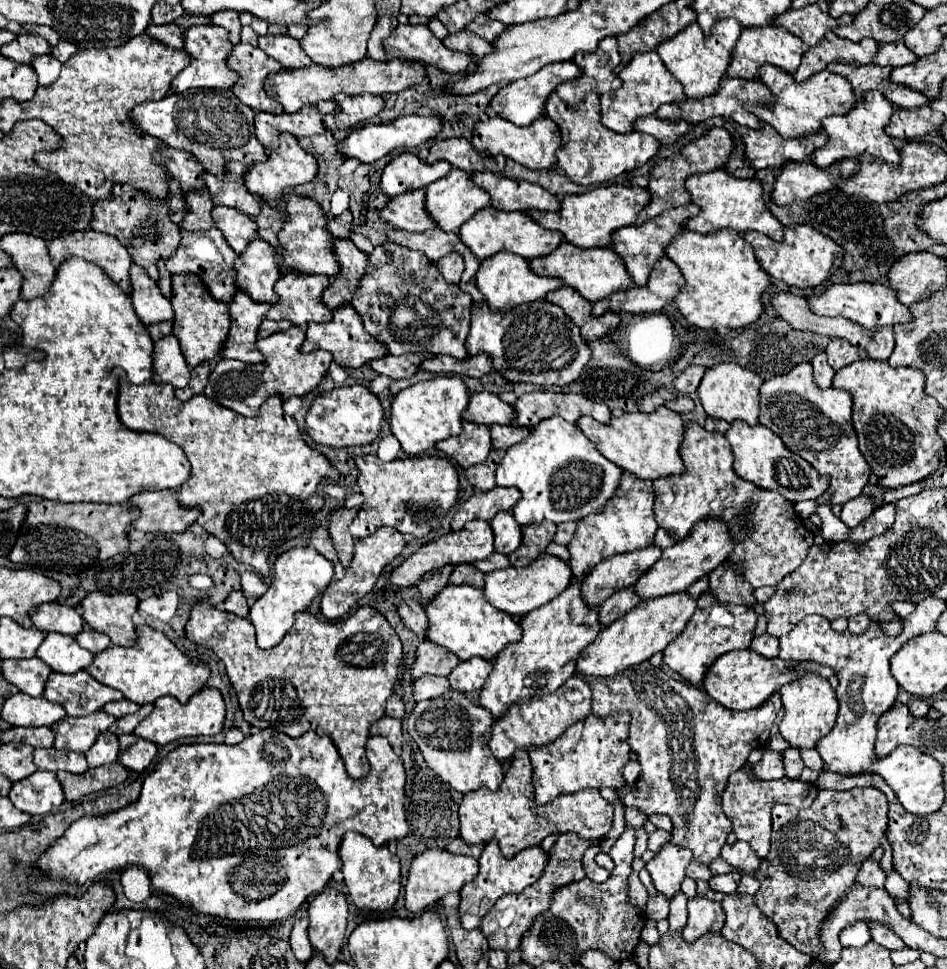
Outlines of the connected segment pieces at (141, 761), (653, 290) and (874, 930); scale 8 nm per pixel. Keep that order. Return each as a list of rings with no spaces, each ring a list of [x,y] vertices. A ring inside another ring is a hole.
[[[120,735],[120,757],[118,761],[132,771],[146,771],[154,757],[158,753],[158,747],[150,741],[138,739],[136,735]]]
[[[662,257],[654,265],[646,287],[632,287],[628,291],[618,291],[608,299],[594,303],[594,317],[600,317],[608,311],[628,311],[634,315],[648,315],[664,311],[674,305],[676,295],[684,287],[684,275],[668,257]]]
[[[868,923],[870,925],[870,935],[872,935],[872,941],[876,941],[878,945],[886,947],[888,951],[898,951],[898,949],[906,949],[906,945],[902,943],[902,939],[898,939],[888,927],[882,927],[882,925],[876,925],[876,923]]]

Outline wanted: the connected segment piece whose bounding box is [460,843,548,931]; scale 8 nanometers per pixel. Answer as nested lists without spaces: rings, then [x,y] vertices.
[[[488,843],[482,857],[478,859],[478,863],[480,863],[480,869],[478,869],[474,883],[468,883],[460,891],[460,923],[466,931],[478,929],[484,915],[494,907],[494,903],[502,895],[520,893],[524,887],[536,883],[536,879],[542,875],[544,867],[548,863],[548,857],[542,851],[542,847],[528,847],[526,851],[520,851],[514,859],[506,859],[504,855],[500,855],[498,843]]]

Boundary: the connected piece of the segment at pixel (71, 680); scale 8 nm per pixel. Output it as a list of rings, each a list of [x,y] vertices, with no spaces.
[[[78,671],[74,675],[50,673],[44,697],[48,701],[60,703],[68,715],[80,717],[100,711],[110,701],[120,701],[124,695],[118,689],[110,689],[92,679],[86,671]]]

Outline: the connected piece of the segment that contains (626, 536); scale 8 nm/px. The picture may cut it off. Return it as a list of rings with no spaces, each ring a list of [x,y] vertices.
[[[624,473],[618,495],[614,495],[614,499],[610,501],[610,507],[604,513],[588,515],[586,519],[582,519],[582,523],[576,525],[578,527],[576,535],[568,543],[570,567],[574,577],[588,575],[600,561],[608,557],[648,547],[654,541],[654,533],[658,529],[652,503],[654,503],[652,481],[642,481],[636,475]]]

